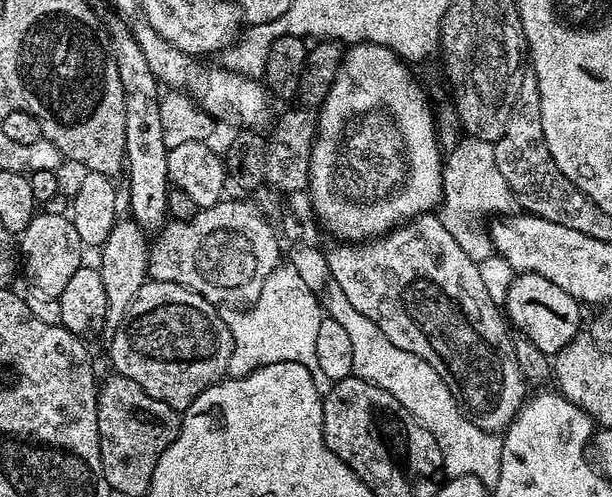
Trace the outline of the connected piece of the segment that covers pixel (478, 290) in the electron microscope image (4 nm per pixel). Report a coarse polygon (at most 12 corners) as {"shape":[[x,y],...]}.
{"shape":[[440,217],[326,253],[467,419],[527,400],[511,330]]}

